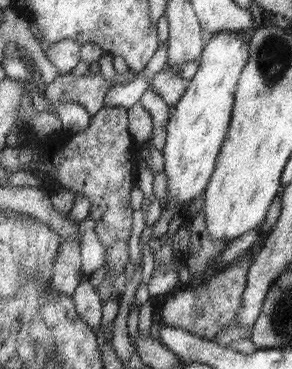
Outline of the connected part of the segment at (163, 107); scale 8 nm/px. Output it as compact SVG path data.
M155 88L147 89L139 102L151 112L151 119L153 119L153 131L151 131L150 137L152 146L162 151L166 143L167 124L172 114L172 106L155 91Z

